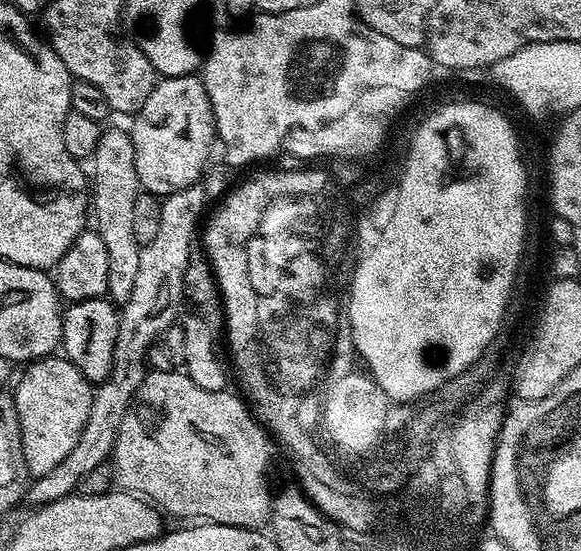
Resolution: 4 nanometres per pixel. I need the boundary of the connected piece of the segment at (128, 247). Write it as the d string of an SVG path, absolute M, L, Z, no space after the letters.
M103 130L100 137L100 145L96 145L96 153L92 160L94 175L92 171L92 215L98 218L96 230L100 241L104 241L108 248L108 295L115 304L121 305L128 301L132 293L136 272L140 269L140 253L142 244L136 241L132 233L132 205L136 205L136 197L140 194L138 178L136 177L136 153L132 145L132 137L129 130L110 131Z

